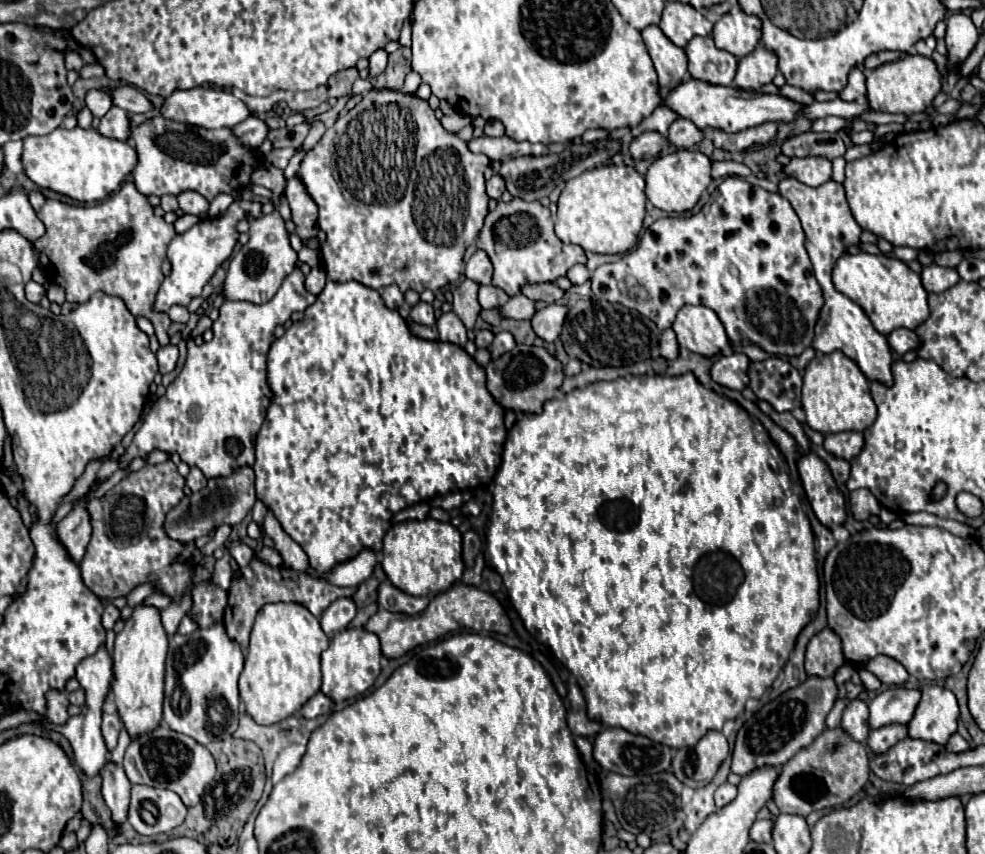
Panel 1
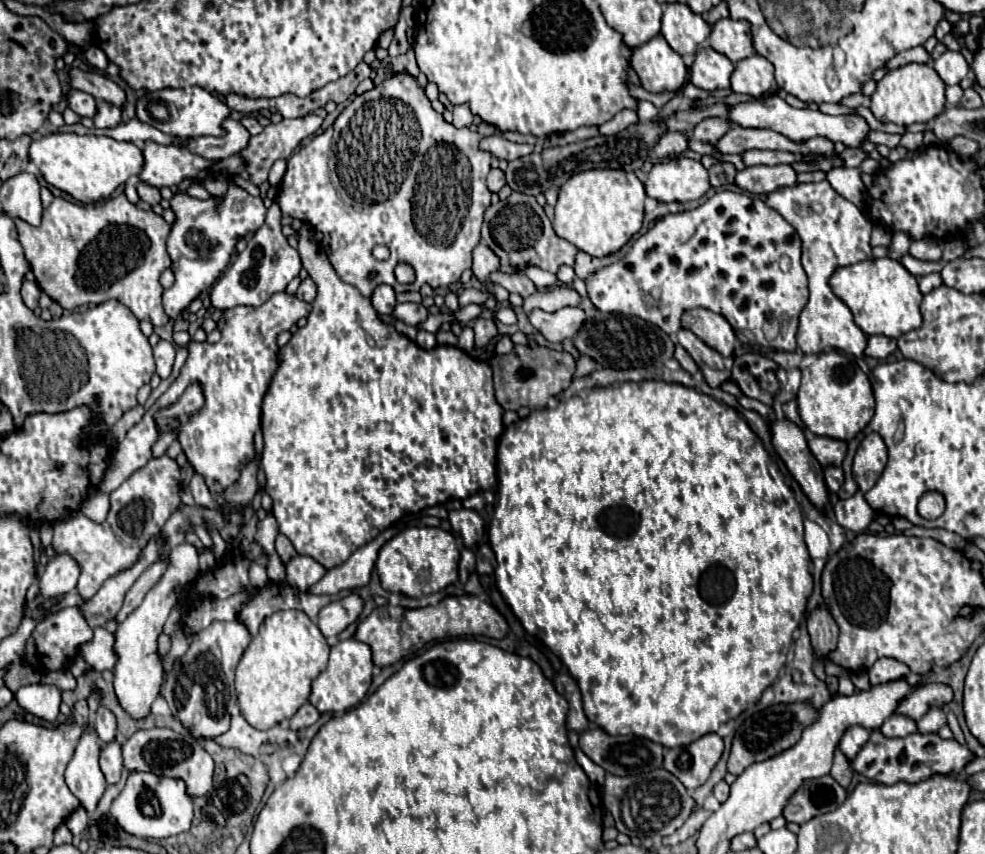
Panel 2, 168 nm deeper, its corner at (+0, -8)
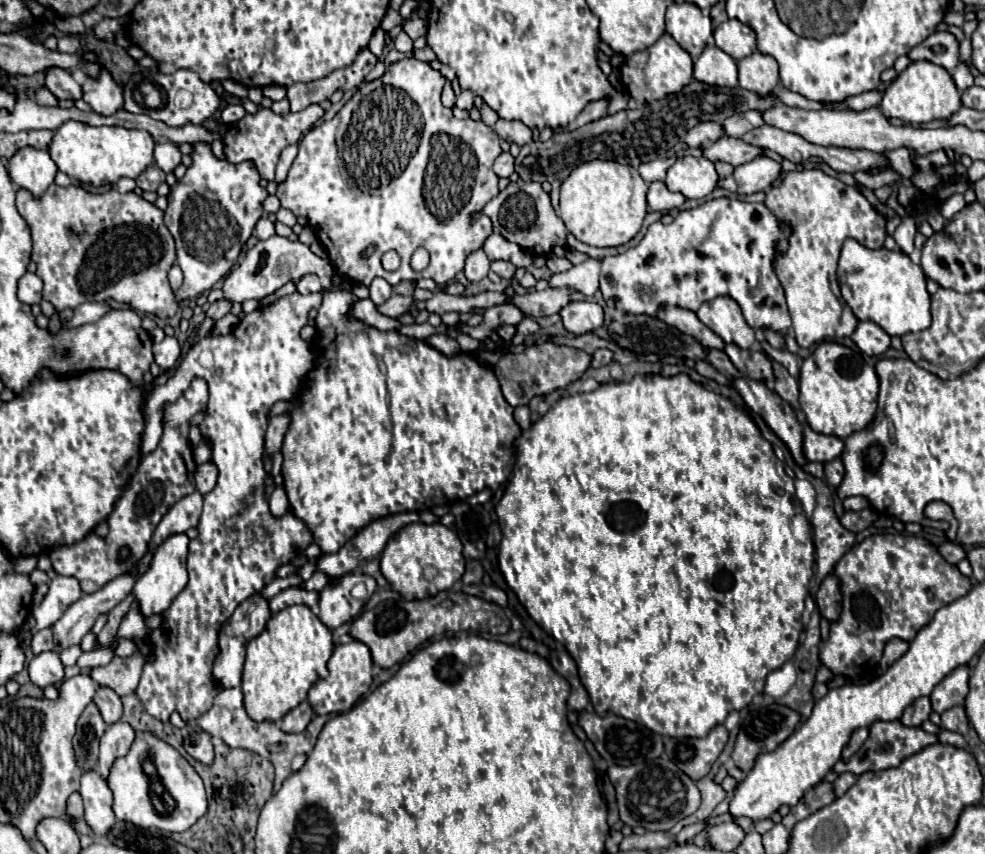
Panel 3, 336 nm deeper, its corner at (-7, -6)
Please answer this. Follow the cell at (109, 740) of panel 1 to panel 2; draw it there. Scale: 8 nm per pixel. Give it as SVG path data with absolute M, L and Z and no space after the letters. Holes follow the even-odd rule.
M99 706L95 712L95 732L101 738L101 742L111 742L117 732L117 720L115 714L107 706Z

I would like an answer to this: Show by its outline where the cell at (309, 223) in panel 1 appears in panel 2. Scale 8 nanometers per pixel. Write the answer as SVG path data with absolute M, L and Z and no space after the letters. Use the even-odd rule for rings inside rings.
M303 226L299 230L299 254L303 268L309 272L313 282L317 284L317 298L313 300L313 308L307 316L307 324L299 328L293 338L279 350L279 370L273 376L273 382L263 400L261 428L265 436L263 450L263 472L267 476L265 492L273 498L273 514L277 518L281 534L285 534L299 554L311 556L321 562L327 570L345 562L353 550L369 544L377 538L385 528L401 520L405 514L417 514L427 506L443 504L449 498L467 498L481 490L491 490L497 484L497 442L503 434L503 408L495 400L493 382L491 382L491 366L483 360L469 356L465 350L457 346L437 346L433 350L419 348L413 340L393 330L393 326L379 320L373 310L369 298L357 294L355 286L341 282L337 278L333 266L329 266L327 254L313 242L309 242L311 230Z

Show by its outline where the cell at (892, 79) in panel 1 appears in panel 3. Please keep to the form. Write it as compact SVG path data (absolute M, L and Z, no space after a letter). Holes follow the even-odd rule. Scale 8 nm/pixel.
M920 60L920 62L912 62L886 88L886 92L882 96L880 110L886 118L900 118L900 120L910 122L910 124L926 124L932 120L950 118L960 106L962 106L960 92L956 90L956 84L952 82L950 74L938 64L932 64L928 60Z

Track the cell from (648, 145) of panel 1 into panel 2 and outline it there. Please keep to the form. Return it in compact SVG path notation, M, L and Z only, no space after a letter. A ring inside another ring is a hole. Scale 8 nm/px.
M667 132L661 142L655 146L655 154L659 158L675 158L689 148L689 136L683 132Z

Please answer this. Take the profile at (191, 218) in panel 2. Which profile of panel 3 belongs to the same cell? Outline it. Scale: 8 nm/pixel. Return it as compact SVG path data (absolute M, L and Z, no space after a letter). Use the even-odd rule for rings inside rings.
M194 144L192 160L194 164L186 170L186 176L170 188L168 208L164 212L164 222L176 240L178 266L184 272L184 284L174 292L178 304L196 300L232 270L242 246L260 220L264 212L262 204L268 198L252 162L232 164L218 160L208 144Z

